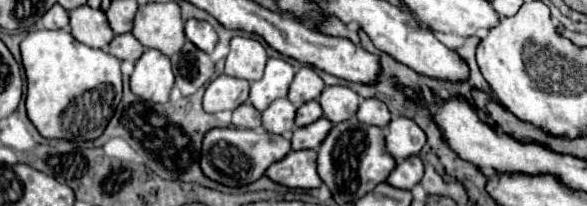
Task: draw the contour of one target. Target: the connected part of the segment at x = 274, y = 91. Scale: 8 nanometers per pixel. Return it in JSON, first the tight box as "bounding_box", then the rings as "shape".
{"bounding_box":[248,58,294,110],"shape":[[[270,58],[264,70],[264,76],[250,84],[248,102],[256,110],[266,110],[270,102],[276,98],[284,98],[288,94],[288,86],[294,78],[294,68],[282,58]]]}

